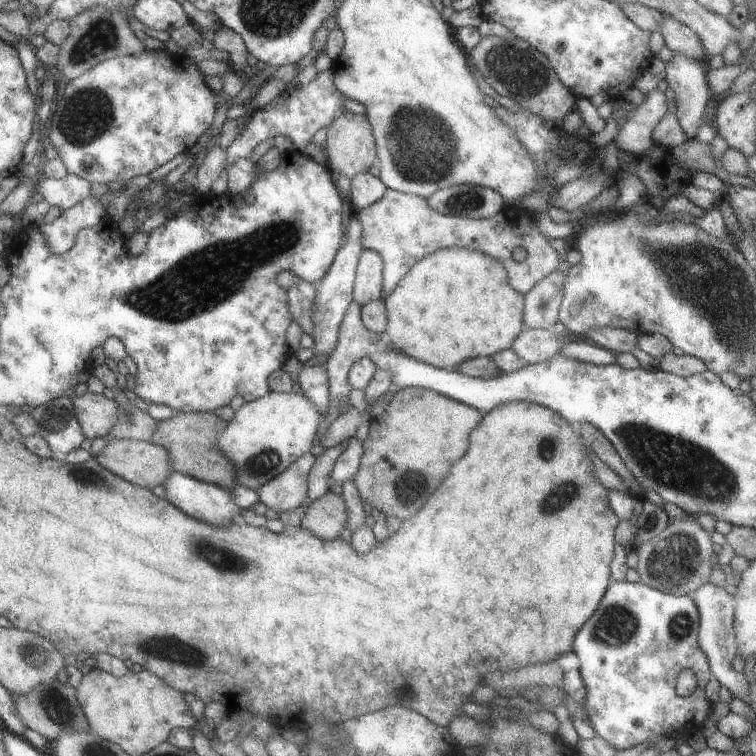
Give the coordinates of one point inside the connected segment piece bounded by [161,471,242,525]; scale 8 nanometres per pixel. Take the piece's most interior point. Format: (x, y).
(206, 502)

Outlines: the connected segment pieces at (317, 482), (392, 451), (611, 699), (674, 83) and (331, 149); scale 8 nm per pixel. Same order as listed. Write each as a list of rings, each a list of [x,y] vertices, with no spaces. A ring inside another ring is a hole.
[[[346,439],[334,447],[325,448],[320,456],[315,457],[310,471],[308,472],[308,485],[306,496],[311,500],[318,499],[329,492],[330,472],[337,458],[337,455],[345,448],[345,445],[351,440]]]
[[[405,387],[397,391],[382,415],[369,422],[367,436],[362,440],[363,452],[353,474],[361,505],[369,504],[374,513],[397,517],[400,521],[413,516],[423,506],[425,496],[447,476],[449,466],[467,450],[468,434],[480,423],[482,415],[476,408],[429,389]]]
[[[613,581],[571,643],[571,651],[579,661],[577,670],[585,689],[584,708],[594,736],[617,751],[656,736],[687,739],[706,725],[711,702],[703,695],[703,688],[711,674],[707,659],[697,646],[697,637],[698,612],[691,596],[675,596],[639,582]],[[683,668],[693,672],[696,686],[687,696],[678,697],[674,693],[675,678]]]
[[[673,53],[664,67],[664,79],[672,95],[671,108],[687,140],[705,120],[703,113],[711,98],[704,79],[706,70],[703,63],[680,53]]]
[[[343,111],[325,127],[325,130],[324,156],[331,176],[335,178],[342,174],[350,179],[353,175],[357,175],[358,172],[365,172],[370,166],[375,165],[374,138],[364,114]]]

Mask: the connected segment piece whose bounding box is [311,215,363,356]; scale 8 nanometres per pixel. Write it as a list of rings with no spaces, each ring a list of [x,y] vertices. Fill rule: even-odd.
[[[351,215],[345,230],[345,241],[343,246],[333,257],[333,262],[329,265],[327,272],[317,281],[317,288],[314,289],[314,299],[312,304],[312,351],[313,356],[319,354],[331,354],[335,346],[339,323],[346,311],[347,305],[351,302],[352,284],[356,271],[356,264],[363,250],[361,246],[361,229],[359,221],[355,215]]]

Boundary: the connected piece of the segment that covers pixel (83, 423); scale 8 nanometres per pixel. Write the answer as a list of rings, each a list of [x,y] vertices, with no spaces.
[[[87,391],[82,396],[73,396],[71,402],[81,432],[87,440],[105,438],[116,423],[118,406],[113,399]]]

